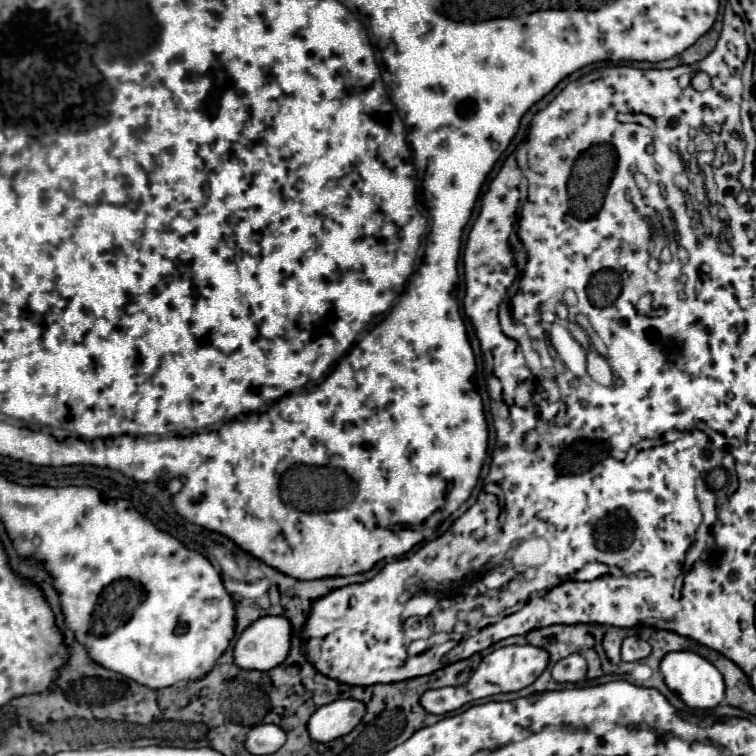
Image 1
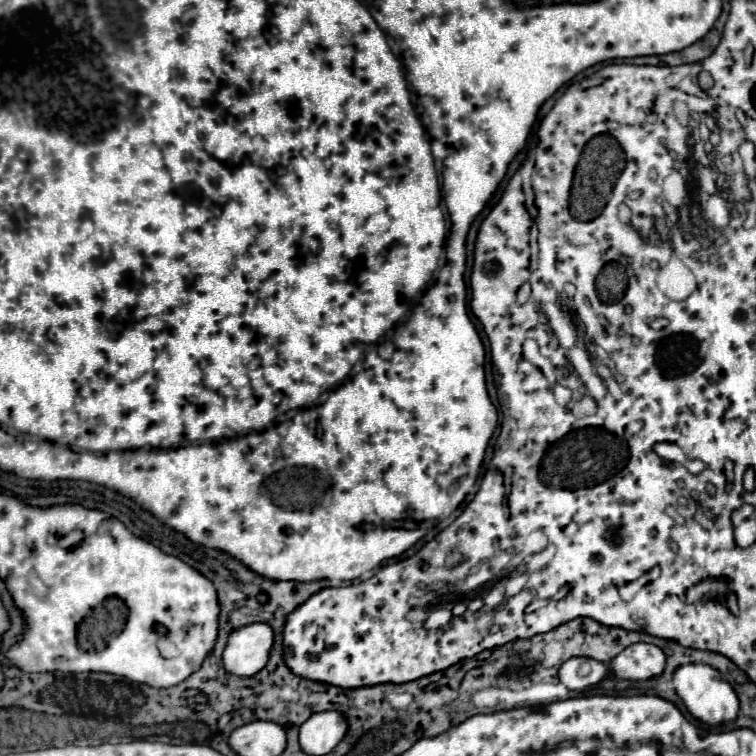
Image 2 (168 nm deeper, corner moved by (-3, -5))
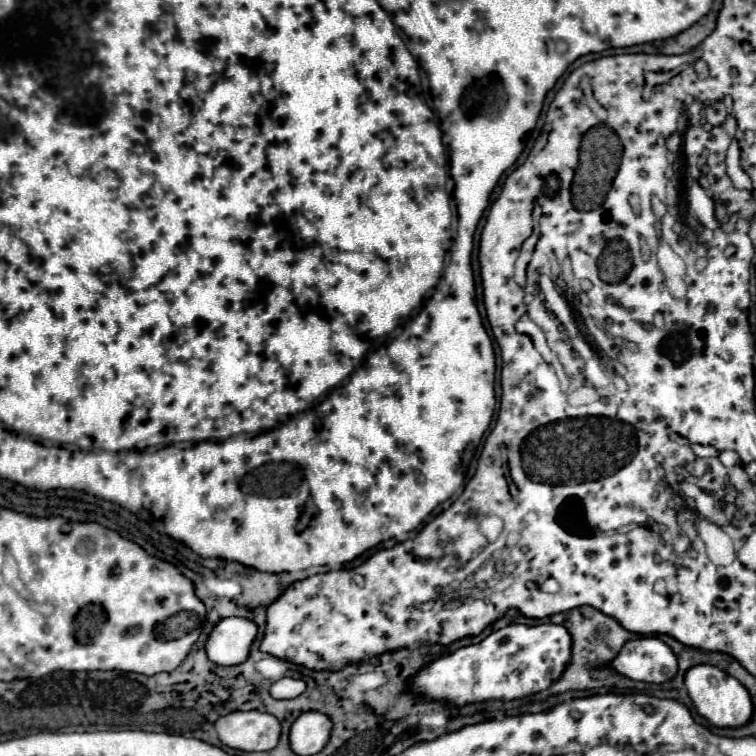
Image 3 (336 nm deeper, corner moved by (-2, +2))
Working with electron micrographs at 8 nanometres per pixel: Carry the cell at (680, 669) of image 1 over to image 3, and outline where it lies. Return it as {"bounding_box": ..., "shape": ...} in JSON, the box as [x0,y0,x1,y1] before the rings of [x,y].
{"bounding_box":[685,665,753,727],"shape":[[[693,665],[691,669],[687,669],[685,687],[697,713],[715,727],[741,727],[751,719],[753,705],[747,689],[743,689],[743,685],[735,681],[735,677],[713,665]]]}

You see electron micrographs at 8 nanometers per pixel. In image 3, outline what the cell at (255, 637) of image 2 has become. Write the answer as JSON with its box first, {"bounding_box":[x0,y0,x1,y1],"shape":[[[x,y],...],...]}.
{"bounding_box":[207,617,257,667],"shape":[[[243,617],[221,619],[209,633],[207,655],[211,661],[223,667],[241,665],[247,661],[251,645],[257,637],[257,623]]]}

